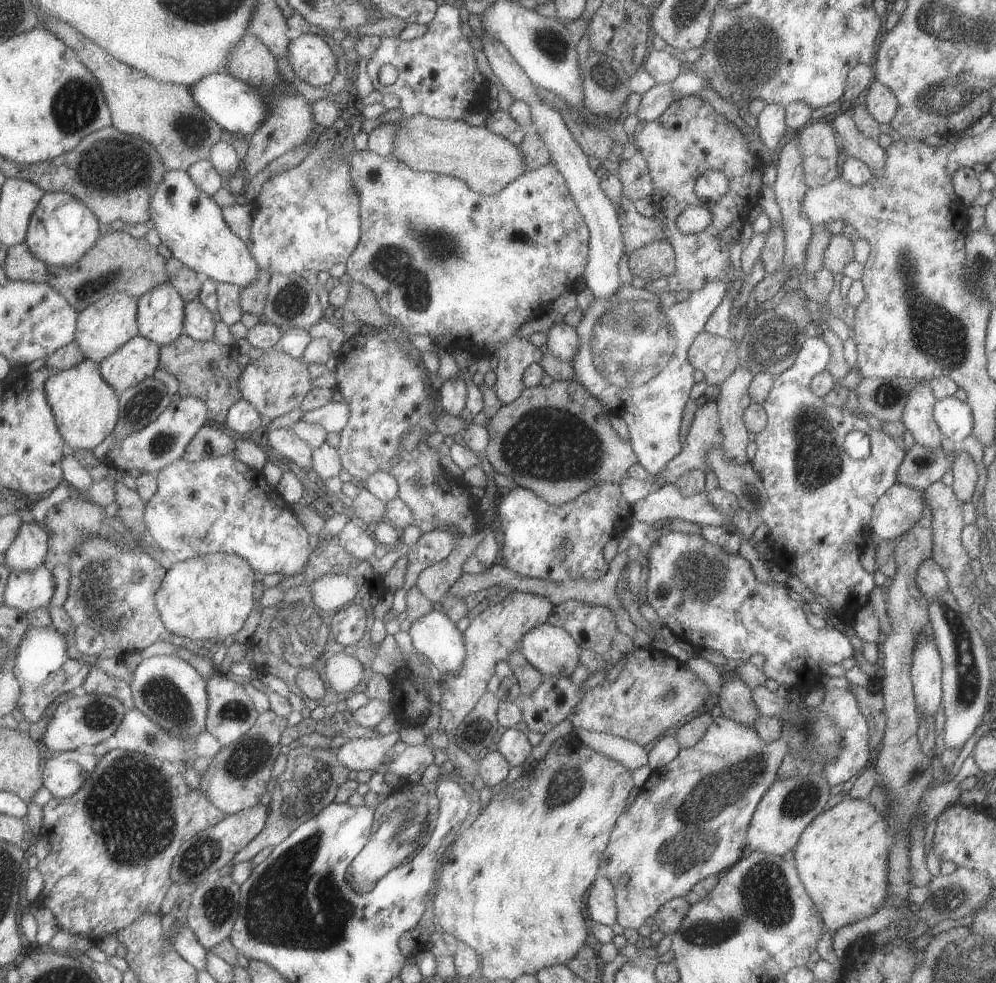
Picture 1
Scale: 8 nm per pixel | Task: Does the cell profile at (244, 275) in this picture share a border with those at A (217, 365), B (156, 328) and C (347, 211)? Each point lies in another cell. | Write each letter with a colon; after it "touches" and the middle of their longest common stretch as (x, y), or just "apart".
A: apart
B: apart
C: touches (253, 255)

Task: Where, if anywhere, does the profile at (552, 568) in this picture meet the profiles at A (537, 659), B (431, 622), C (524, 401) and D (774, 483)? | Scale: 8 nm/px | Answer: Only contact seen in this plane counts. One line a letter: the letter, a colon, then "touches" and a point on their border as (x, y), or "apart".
A: apart
B: apart
C: touches (568, 499)
D: touches (631, 513)

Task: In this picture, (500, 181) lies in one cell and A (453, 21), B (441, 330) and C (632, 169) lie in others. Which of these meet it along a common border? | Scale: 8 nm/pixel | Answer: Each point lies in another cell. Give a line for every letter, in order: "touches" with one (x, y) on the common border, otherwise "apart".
A: touches (431, 116)
B: touches (456, 177)
C: apart

